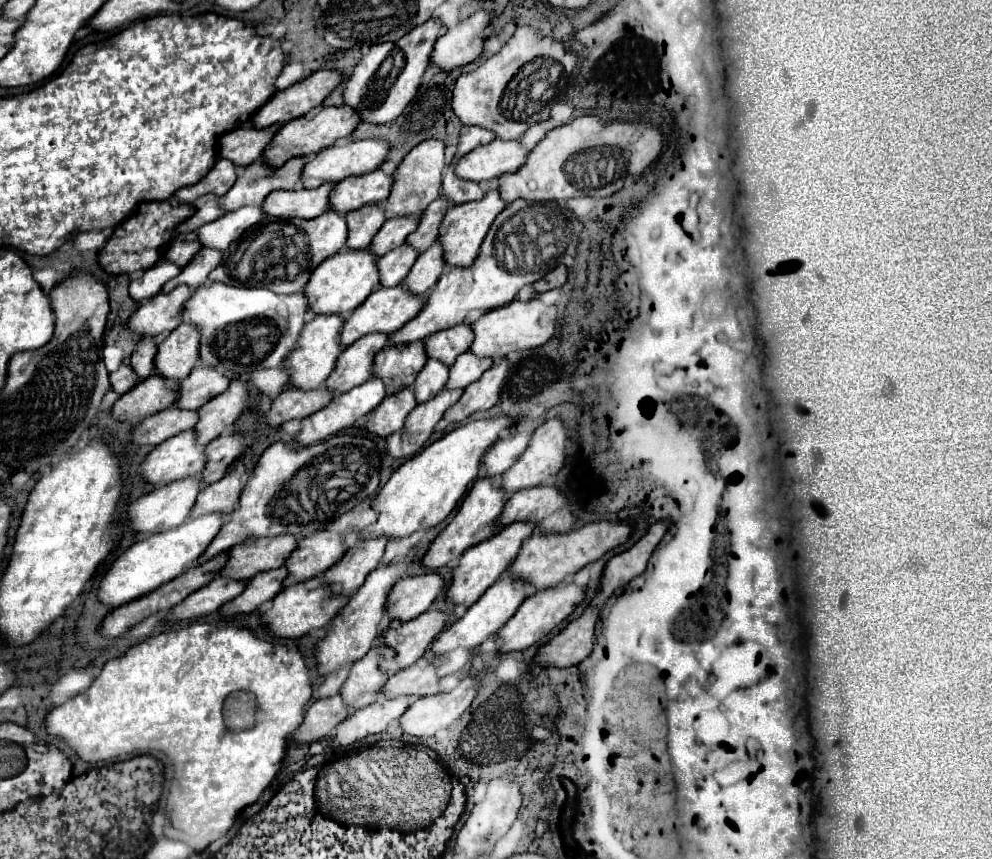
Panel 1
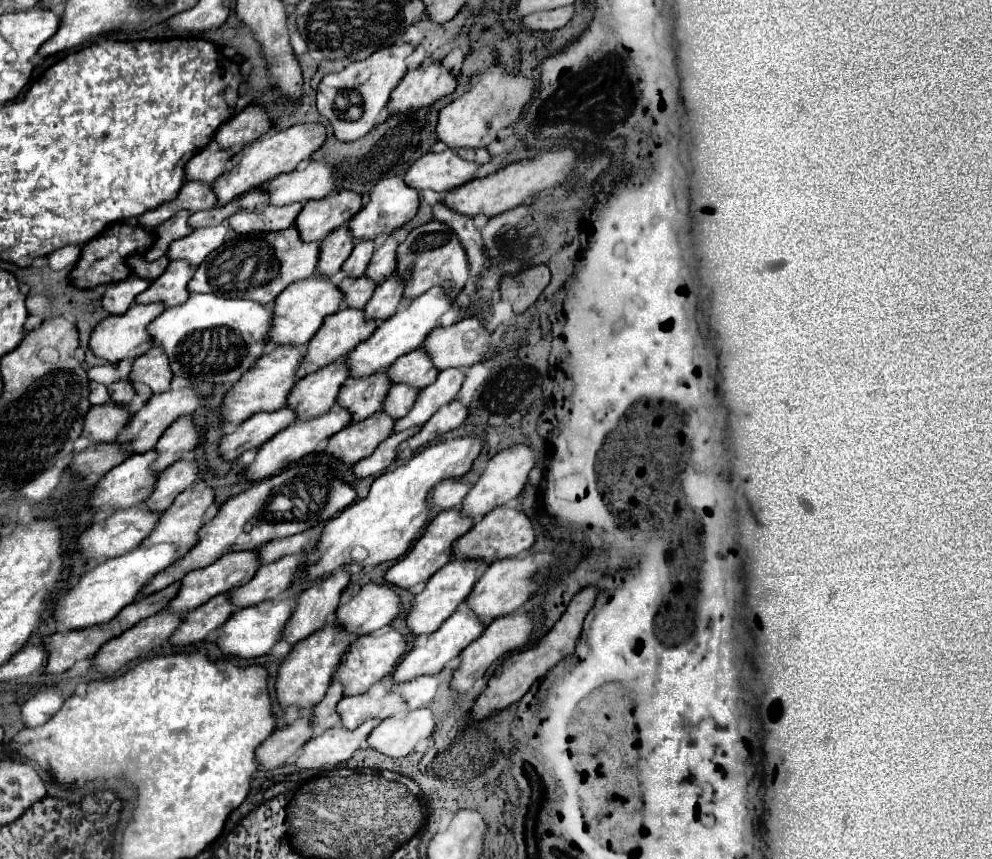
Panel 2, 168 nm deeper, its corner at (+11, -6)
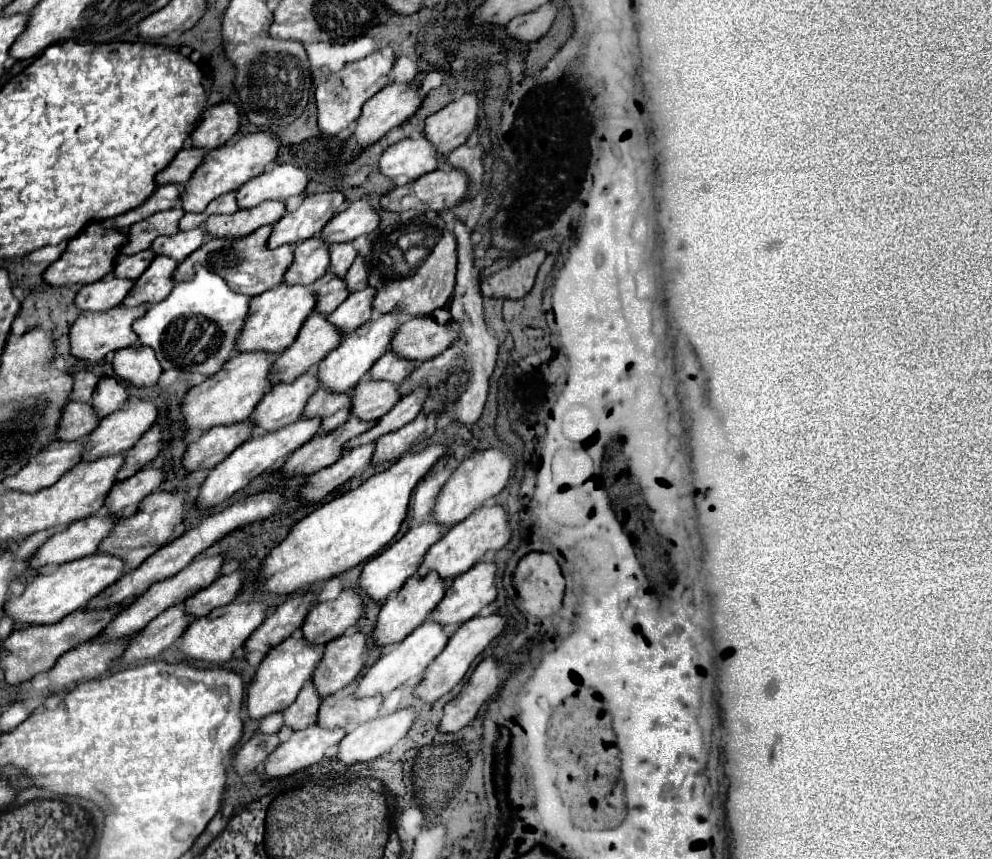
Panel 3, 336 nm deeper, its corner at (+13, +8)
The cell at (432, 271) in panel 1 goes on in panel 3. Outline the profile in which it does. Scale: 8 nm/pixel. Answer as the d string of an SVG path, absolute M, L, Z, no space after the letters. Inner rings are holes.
M366 287L358 293L350 293L346 297L346 301L328 315L330 321L334 321L334 325L338 325L338 329L342 329L342 335L350 335L350 333L354 333L354 329L358 329L366 321L370 321L374 293L376 293L376 289L372 289L372 287Z

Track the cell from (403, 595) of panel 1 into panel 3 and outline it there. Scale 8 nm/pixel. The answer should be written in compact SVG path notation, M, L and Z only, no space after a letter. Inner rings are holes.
M346 589L334 601L314 605L302 625L302 637L314 641L314 645L326 645L328 641L344 635L346 629L356 625L362 617L362 597Z

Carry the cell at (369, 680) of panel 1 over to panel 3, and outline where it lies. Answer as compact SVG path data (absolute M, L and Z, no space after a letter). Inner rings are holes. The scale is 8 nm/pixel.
M306 683L302 687L302 691L298 693L296 701L280 715L284 717L284 725L288 725L292 731L298 731L298 729L306 729L316 723L318 707L320 707L320 697L318 697L314 685Z

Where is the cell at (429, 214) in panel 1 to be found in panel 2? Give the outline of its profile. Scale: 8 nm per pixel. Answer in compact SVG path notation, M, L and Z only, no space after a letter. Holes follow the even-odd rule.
M400 227L394 233L388 235L386 243L374 253L374 257L372 257L372 261L370 261L368 269L366 269L366 275L370 279L374 279L376 283L382 283L384 279L388 279L396 271L396 265L398 265L396 249L408 237L408 233L410 231L406 227Z

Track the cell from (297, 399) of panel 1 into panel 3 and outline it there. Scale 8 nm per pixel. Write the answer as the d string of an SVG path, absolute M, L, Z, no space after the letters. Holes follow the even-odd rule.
M248 421L212 427L200 439L188 443L188 449L182 457L182 465L186 471L210 469L224 461L238 445L246 443L252 435L252 425Z

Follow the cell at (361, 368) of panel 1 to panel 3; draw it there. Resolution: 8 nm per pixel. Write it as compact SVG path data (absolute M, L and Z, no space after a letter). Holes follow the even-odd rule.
M316 369L300 375L290 385L274 385L270 393L258 403L258 409L250 415L248 421L254 421L254 435L270 433L272 429L280 429L282 425L290 425L290 421L298 421L304 405L318 389Z

